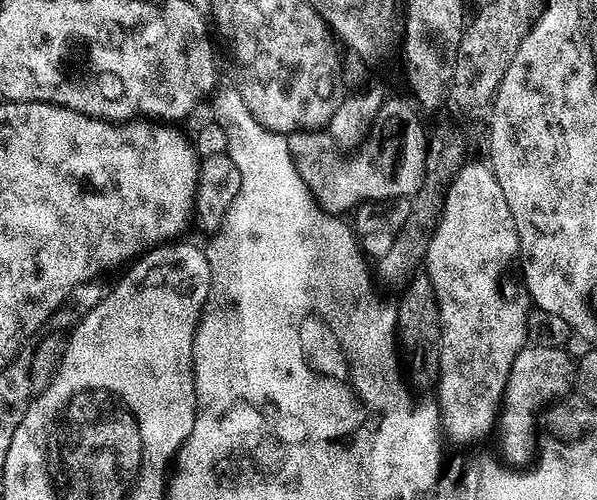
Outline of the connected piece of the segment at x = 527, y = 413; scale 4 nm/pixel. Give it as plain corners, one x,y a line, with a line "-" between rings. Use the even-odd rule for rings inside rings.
526,345
519,357
515,357
495,428
495,439
497,435
501,442
501,455
510,468
521,469
534,462
539,447
539,416
549,404
565,398
574,390
575,359
567,352
559,347

